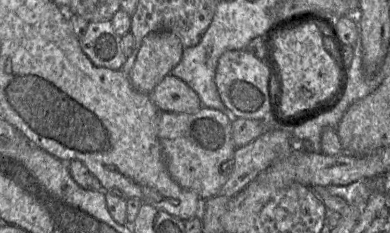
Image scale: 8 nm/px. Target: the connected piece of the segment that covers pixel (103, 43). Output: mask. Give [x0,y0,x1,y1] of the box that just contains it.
[79,21,127,70]

